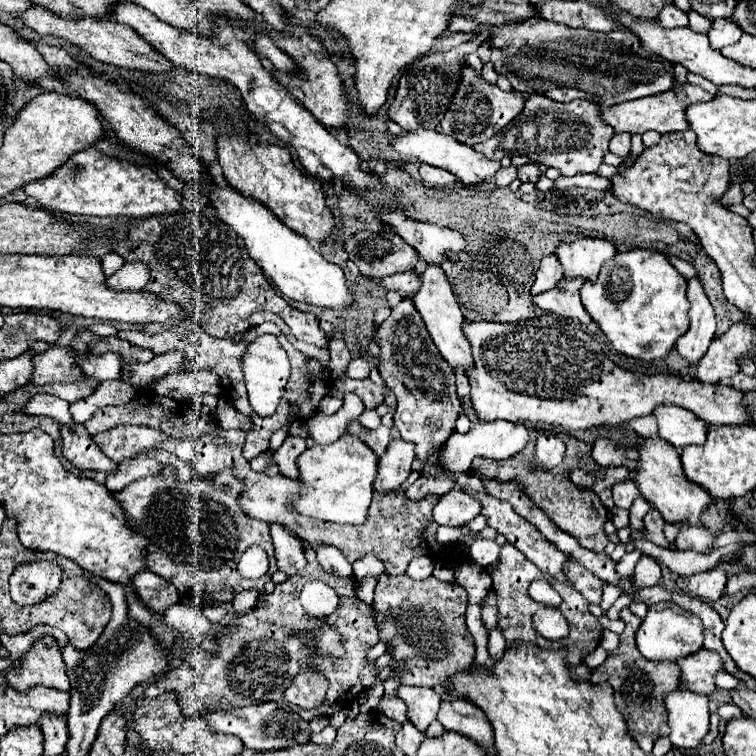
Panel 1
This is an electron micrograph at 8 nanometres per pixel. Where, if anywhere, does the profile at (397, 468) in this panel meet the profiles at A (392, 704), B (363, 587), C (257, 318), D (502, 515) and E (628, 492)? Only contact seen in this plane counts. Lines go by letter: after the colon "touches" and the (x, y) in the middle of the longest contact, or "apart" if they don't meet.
A: apart
B: apart
C: apart
D: apart
E: apart

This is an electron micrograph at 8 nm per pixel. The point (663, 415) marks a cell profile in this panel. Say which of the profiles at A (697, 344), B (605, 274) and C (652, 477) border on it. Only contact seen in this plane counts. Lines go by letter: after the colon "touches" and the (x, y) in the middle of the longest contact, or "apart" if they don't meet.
A: apart
B: apart
C: touches (667, 442)

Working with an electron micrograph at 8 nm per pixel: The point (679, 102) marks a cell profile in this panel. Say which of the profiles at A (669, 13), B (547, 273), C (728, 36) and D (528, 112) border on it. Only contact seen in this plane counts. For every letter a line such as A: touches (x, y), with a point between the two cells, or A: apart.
A: apart
B: apart
C: apart
D: touches (605, 121)

